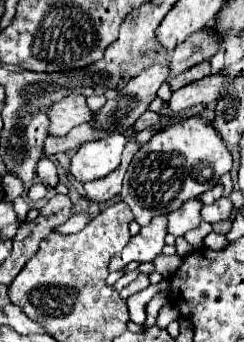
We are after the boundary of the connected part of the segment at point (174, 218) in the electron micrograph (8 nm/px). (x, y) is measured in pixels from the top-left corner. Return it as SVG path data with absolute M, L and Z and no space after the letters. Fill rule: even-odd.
M190 199L190 203L182 205L178 211L172 211L168 215L168 233L178 237L178 235L186 235L188 231L196 229L202 221L200 209L202 209L202 201Z

